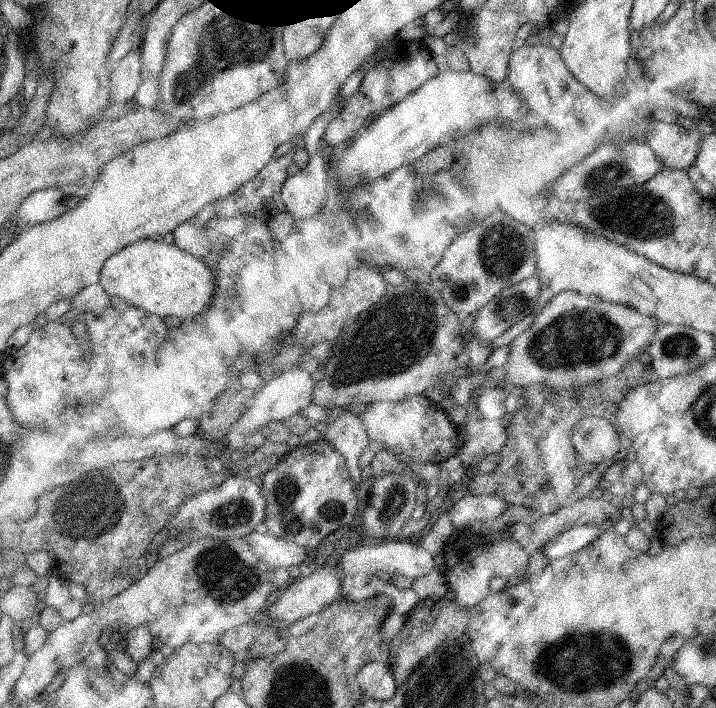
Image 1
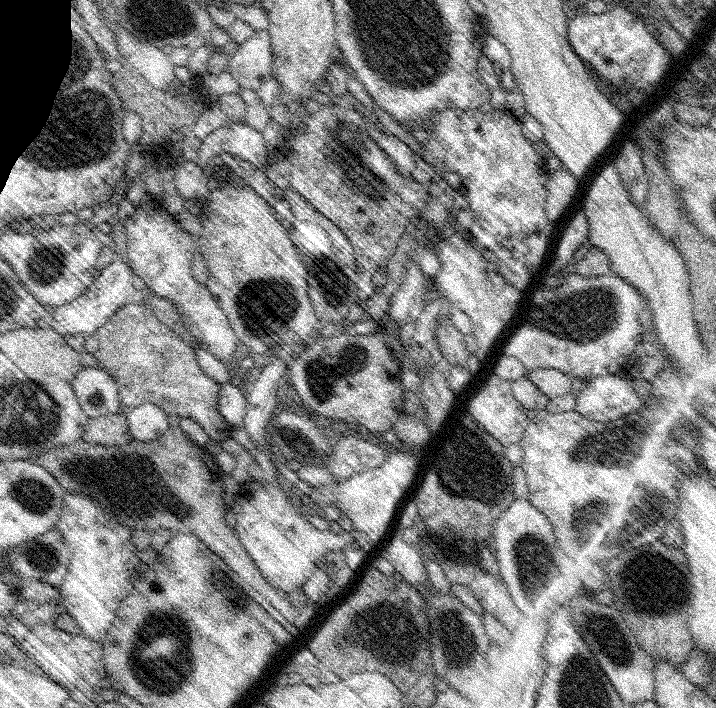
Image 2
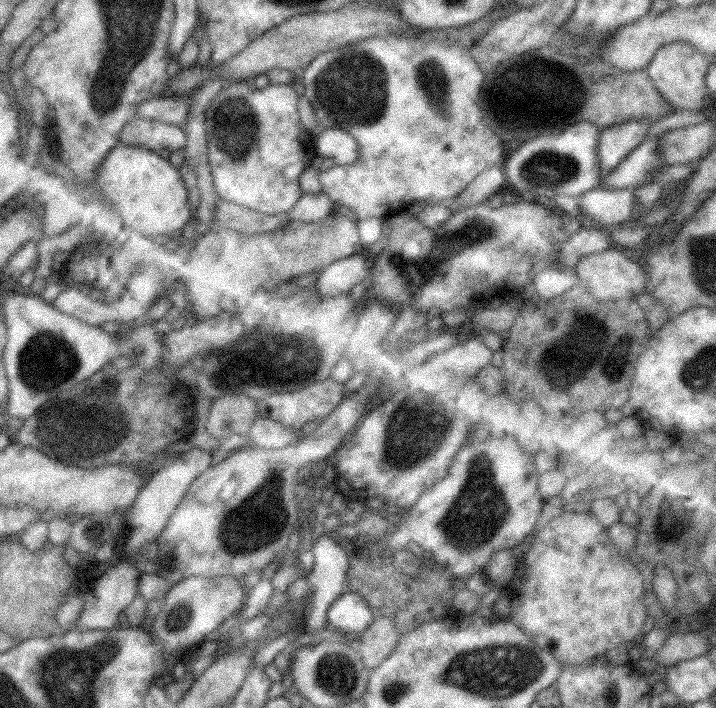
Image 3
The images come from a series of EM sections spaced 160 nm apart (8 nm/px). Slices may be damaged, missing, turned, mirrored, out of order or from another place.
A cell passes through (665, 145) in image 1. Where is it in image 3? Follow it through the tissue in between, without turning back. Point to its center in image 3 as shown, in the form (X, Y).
(615, 142)

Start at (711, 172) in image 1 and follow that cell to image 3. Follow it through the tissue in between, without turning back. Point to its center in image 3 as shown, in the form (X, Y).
(678, 69)

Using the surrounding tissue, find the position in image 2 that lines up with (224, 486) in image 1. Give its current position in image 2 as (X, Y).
(356, 293)

